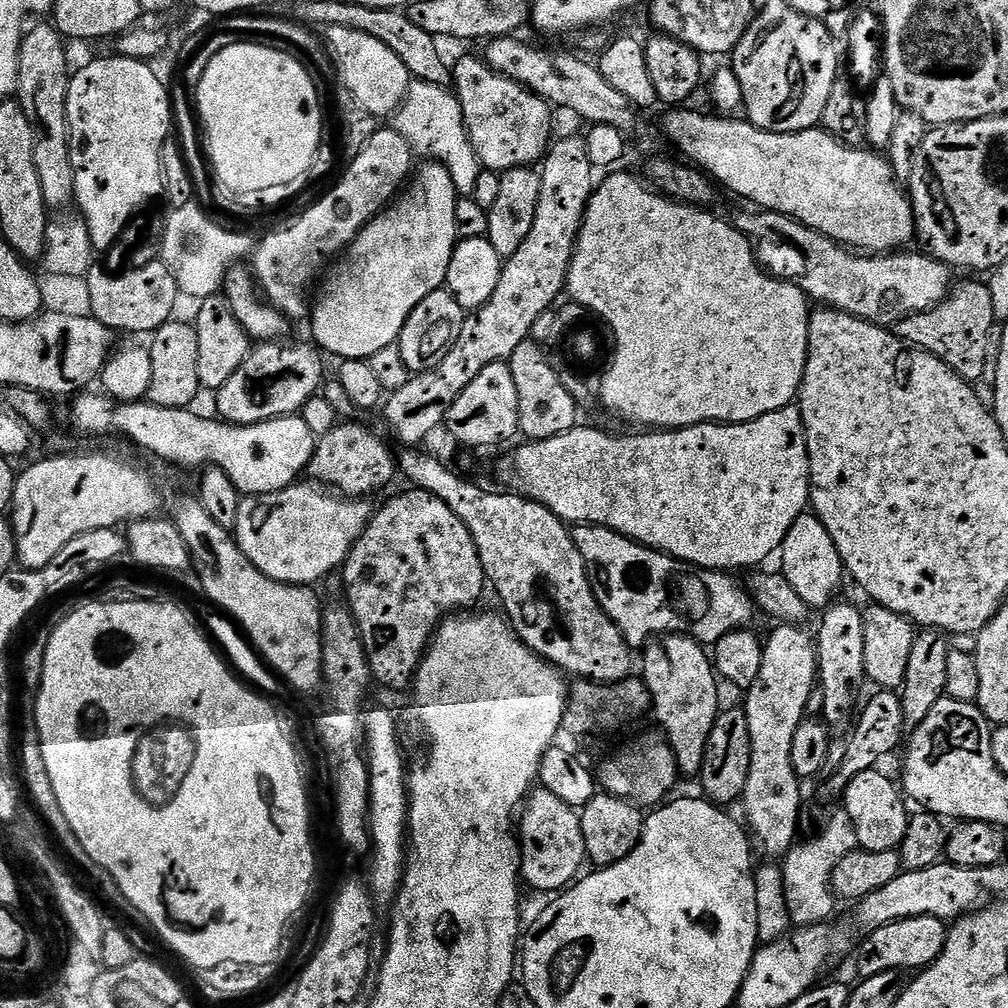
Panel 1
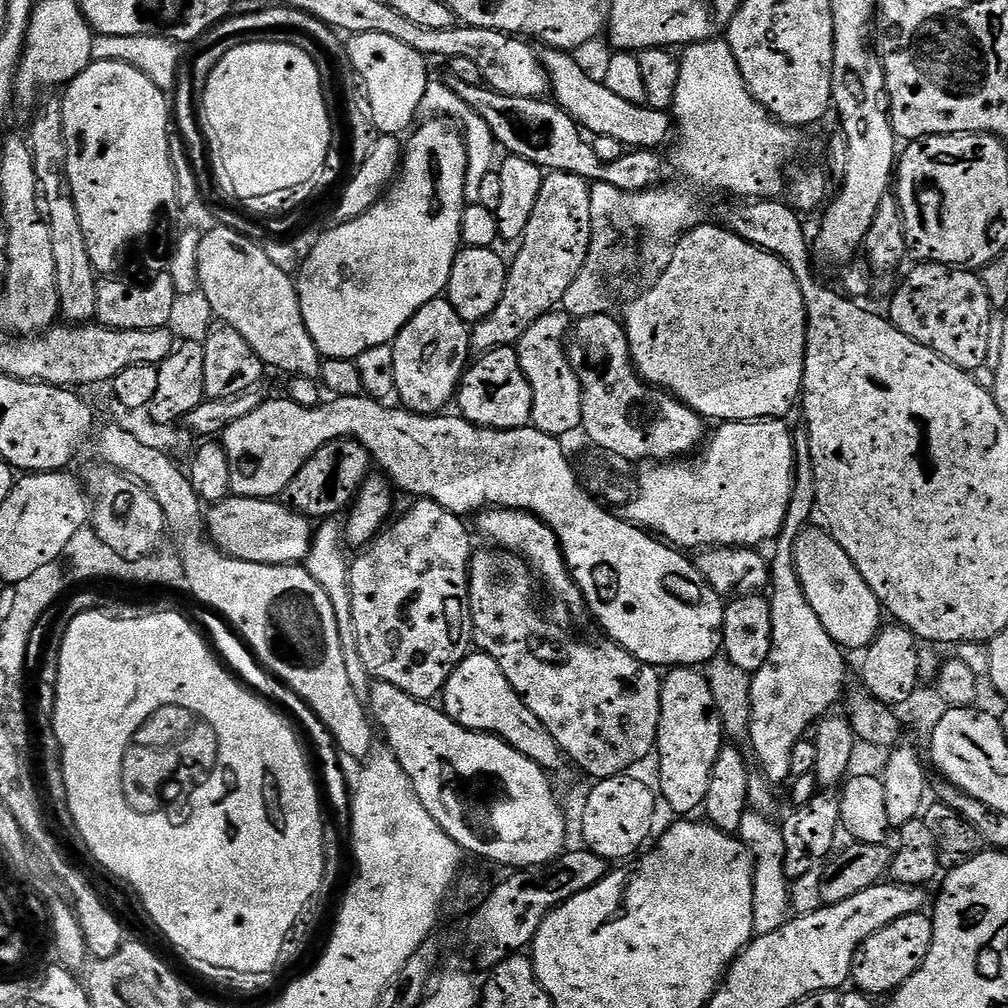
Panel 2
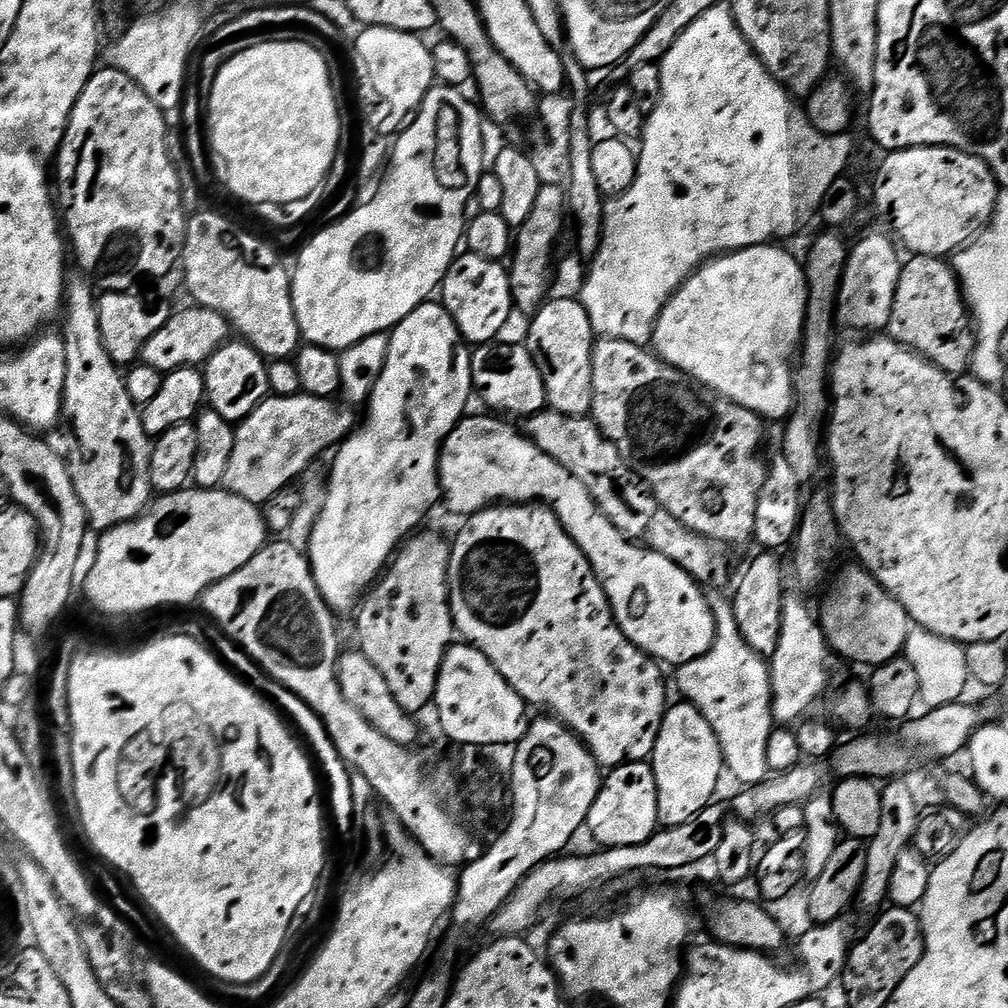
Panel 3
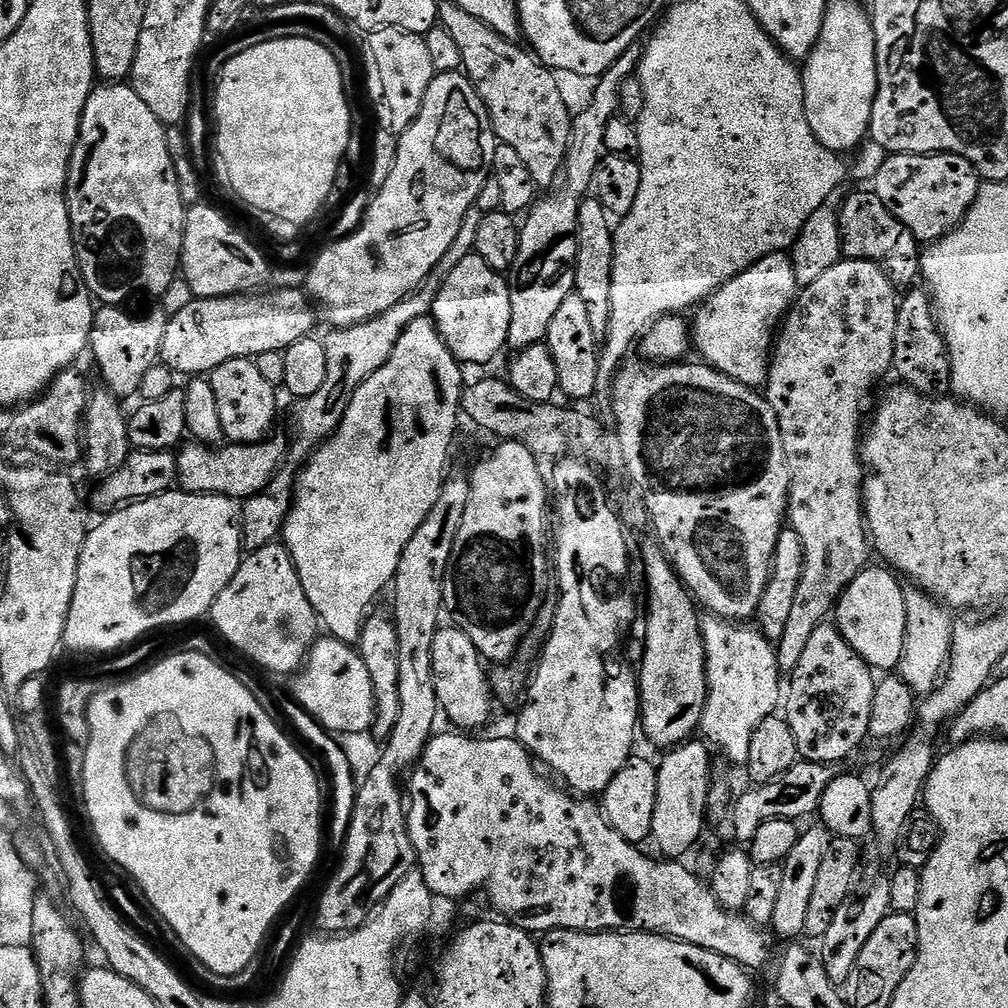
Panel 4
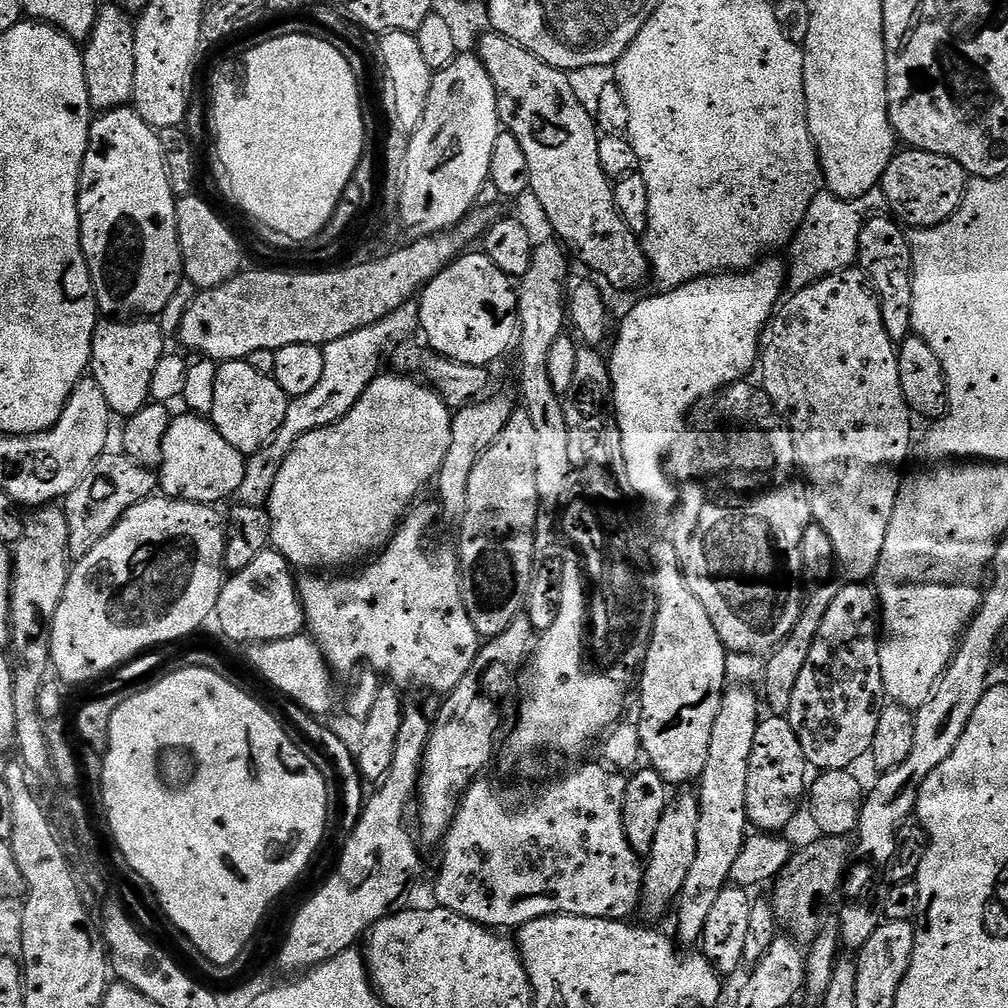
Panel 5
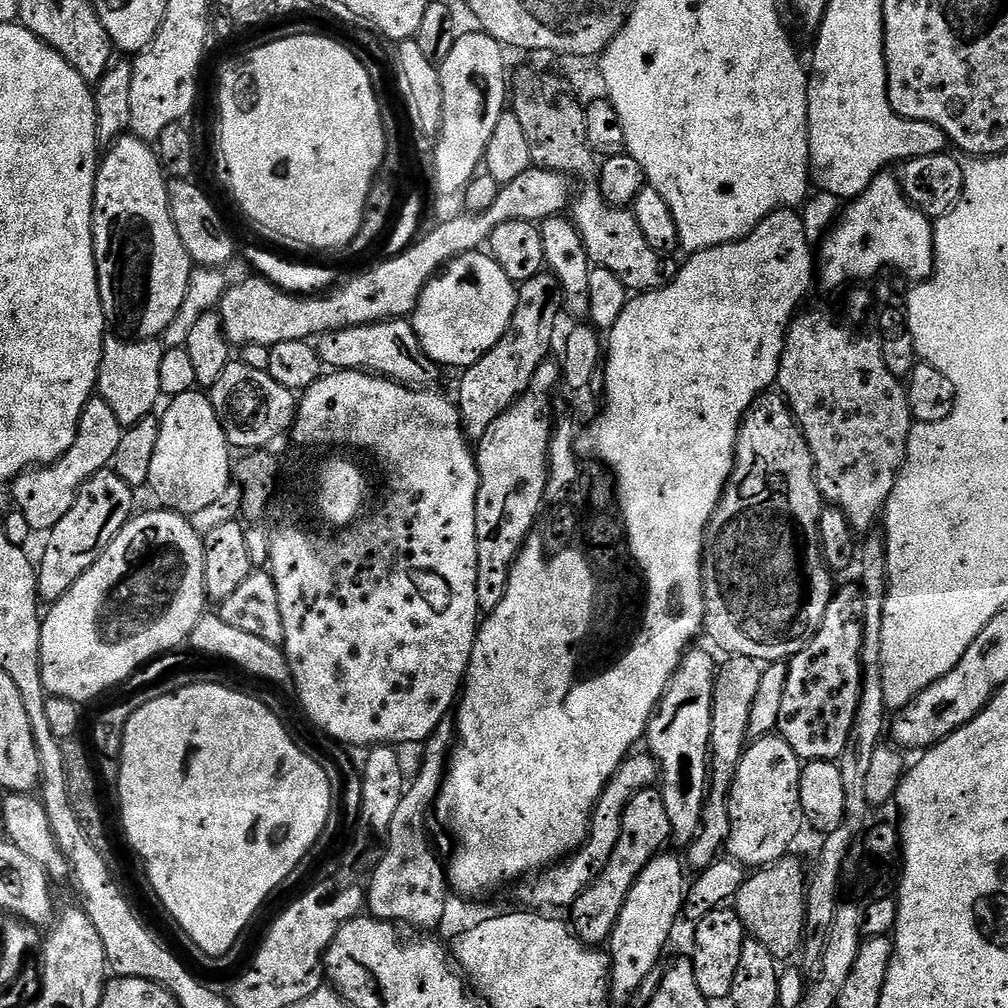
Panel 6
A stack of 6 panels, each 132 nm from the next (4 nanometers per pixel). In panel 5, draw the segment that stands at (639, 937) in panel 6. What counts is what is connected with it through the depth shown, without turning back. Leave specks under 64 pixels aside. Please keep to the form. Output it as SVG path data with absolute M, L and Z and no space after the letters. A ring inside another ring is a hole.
M684 790L681 796L673 795L662 810L658 830L654 833L654 846L644 864L643 911L652 916L660 916L673 907L690 866L694 866L694 854L698 851L698 814L700 801L695 791Z

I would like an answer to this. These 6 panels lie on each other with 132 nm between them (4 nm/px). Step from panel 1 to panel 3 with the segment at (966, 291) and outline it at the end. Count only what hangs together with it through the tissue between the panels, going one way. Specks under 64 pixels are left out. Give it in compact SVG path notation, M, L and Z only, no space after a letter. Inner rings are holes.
M912 256L903 261L900 269L900 277L898 278L898 290L894 294L894 310L890 310L890 322L886 329L887 335L904 347L909 348L912 352L917 352L920 356L925 356L934 366L938 366L948 375L958 377L965 375L971 369L972 355L976 349L976 333L974 331L974 321L970 315L970 309L964 300L964 291L960 289L960 279L956 277L955 267L947 259L938 256Z

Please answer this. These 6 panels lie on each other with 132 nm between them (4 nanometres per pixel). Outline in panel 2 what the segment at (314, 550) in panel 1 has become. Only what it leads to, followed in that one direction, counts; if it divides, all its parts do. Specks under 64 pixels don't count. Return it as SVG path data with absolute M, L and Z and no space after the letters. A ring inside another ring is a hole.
M235 494L229 495L227 500L219 500L216 504L211 505L206 512L206 532L213 544L222 552L227 552L228 555L245 560L246 562L258 562L259 564L300 564L307 561L308 551L312 549L312 534L314 531L313 525L308 525L308 520L297 509L289 506L287 503L279 504L281 501L276 498L259 500L258 498L250 498L249 496L238 496Z

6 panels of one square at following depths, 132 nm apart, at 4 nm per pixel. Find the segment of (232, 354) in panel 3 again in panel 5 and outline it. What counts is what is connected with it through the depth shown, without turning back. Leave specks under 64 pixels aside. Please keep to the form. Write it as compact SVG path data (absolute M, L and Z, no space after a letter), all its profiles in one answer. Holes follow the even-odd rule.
M225 360L216 369L214 410L210 419L218 434L222 434L234 450L251 454L274 438L286 418L289 399L276 380L266 374L258 374L247 360Z

